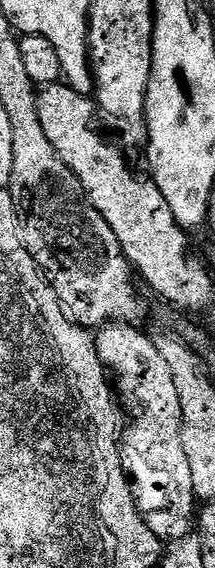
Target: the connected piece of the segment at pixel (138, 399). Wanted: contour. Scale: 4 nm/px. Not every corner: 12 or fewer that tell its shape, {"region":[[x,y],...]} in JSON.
{"region":[[120,321],[97,356],[137,416],[120,444],[137,511],[157,539],[194,528],[175,377]]}

